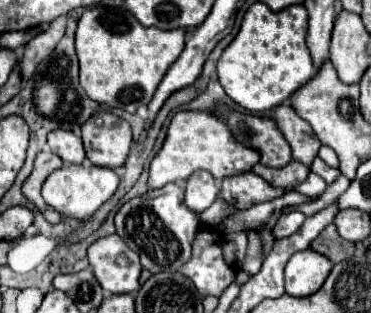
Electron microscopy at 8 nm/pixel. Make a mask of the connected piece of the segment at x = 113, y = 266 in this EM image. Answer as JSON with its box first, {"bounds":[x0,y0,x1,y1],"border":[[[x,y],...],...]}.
{"bounds":[88,234,140,294],"border":[[[118,234],[96,240],[88,250],[88,260],[96,280],[110,294],[136,292],[140,288],[140,258]]]}

